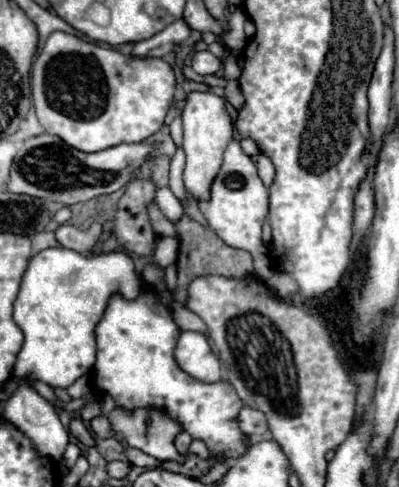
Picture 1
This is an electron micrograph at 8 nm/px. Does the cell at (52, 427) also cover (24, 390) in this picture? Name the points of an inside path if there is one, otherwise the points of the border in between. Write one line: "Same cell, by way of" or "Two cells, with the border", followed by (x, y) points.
Same cell, by way of (55, 421)

